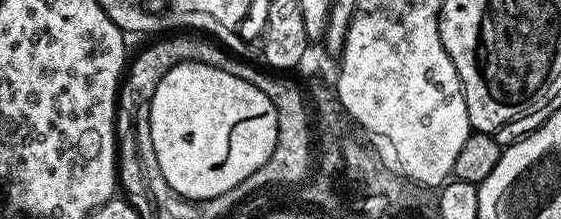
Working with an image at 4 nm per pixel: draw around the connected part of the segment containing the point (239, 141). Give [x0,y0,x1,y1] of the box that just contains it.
[150,62,278,200]

